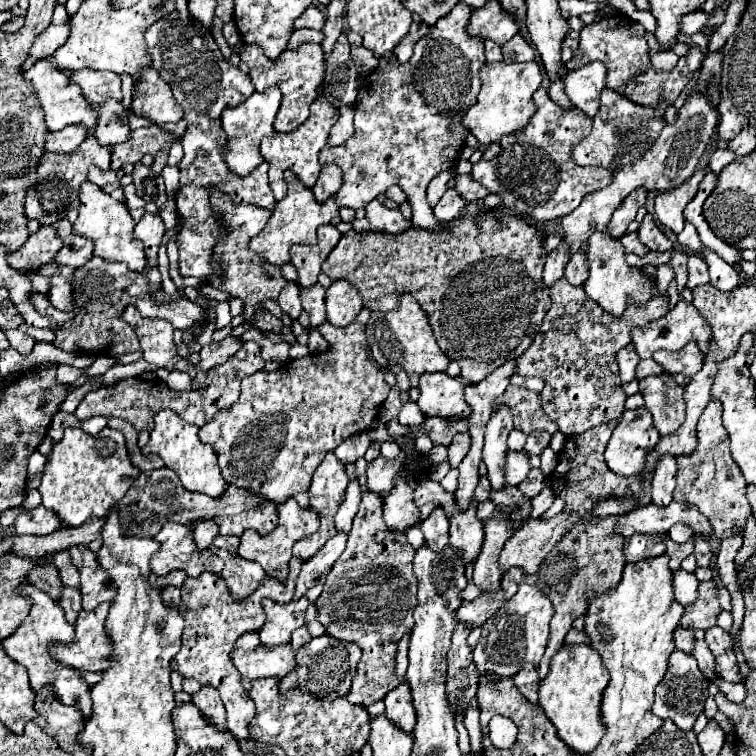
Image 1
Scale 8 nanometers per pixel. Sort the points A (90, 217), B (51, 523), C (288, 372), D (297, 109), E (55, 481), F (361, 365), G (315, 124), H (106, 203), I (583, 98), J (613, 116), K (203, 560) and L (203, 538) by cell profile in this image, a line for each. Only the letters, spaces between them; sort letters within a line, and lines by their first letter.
A H
B
C F
D
E
G
I
J
K
L

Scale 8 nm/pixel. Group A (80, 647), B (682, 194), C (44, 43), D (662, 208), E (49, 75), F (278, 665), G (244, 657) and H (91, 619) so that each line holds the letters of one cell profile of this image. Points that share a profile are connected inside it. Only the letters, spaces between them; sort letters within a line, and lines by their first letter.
A H
B D
C
E
F G

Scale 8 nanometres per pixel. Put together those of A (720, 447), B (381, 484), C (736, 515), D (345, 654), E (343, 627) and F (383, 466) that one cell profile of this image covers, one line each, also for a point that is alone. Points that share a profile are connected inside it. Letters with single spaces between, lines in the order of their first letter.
A C
B F
D
E

